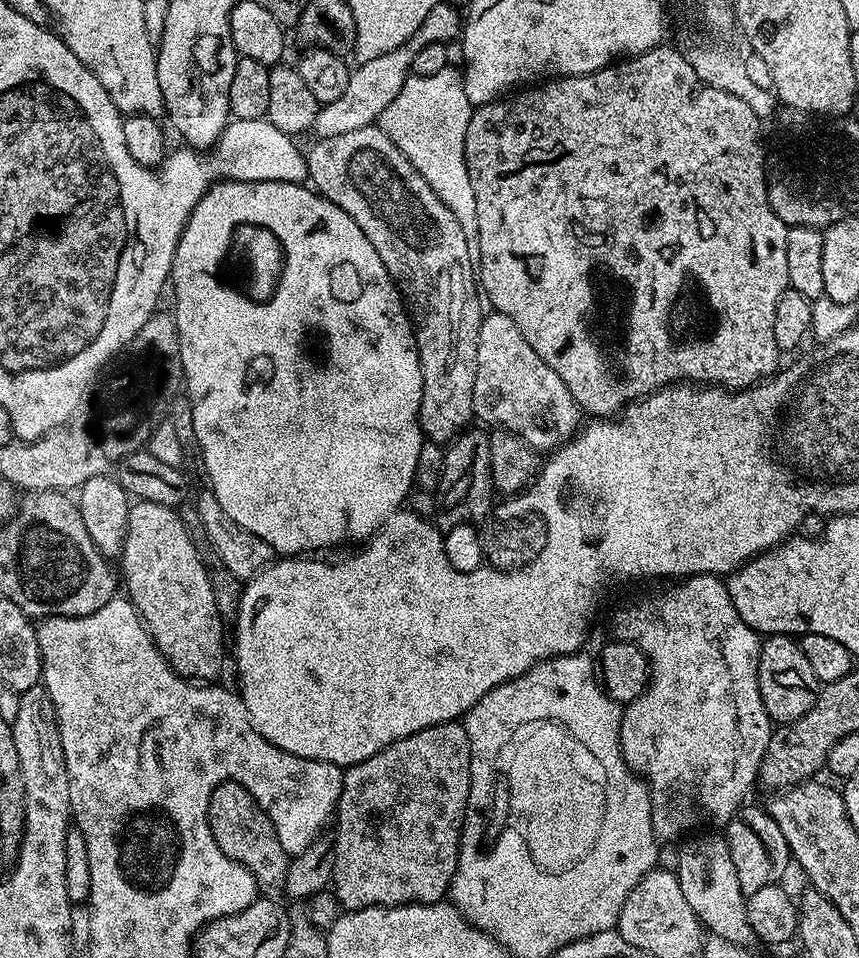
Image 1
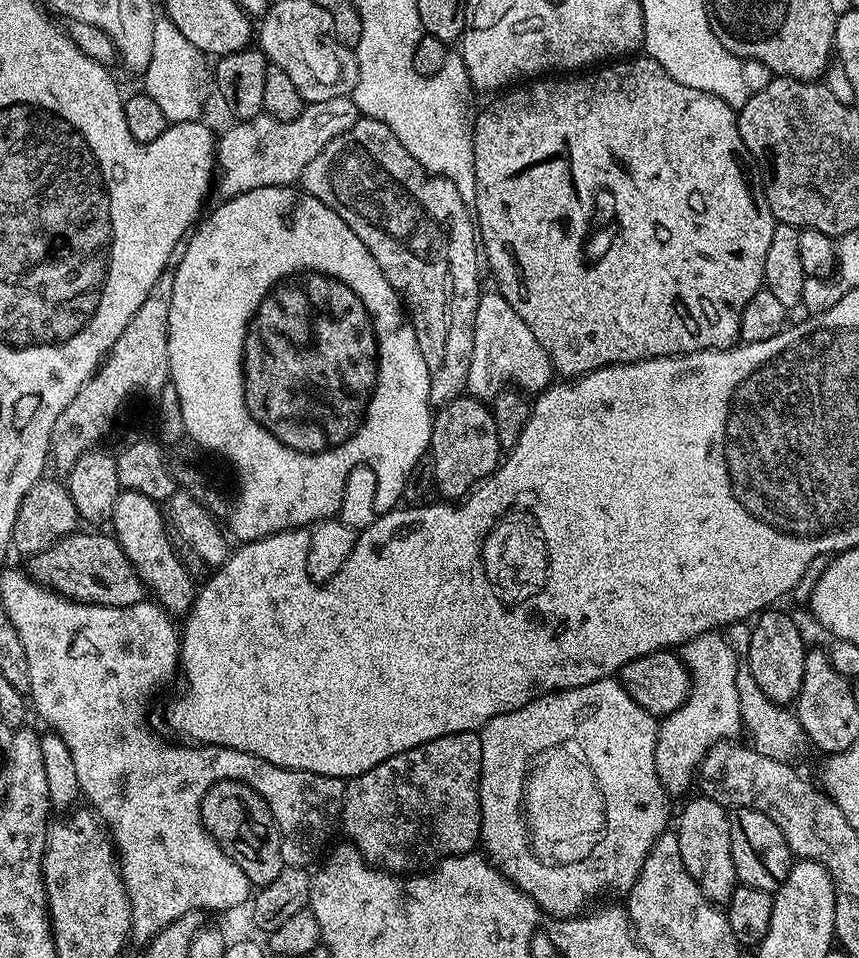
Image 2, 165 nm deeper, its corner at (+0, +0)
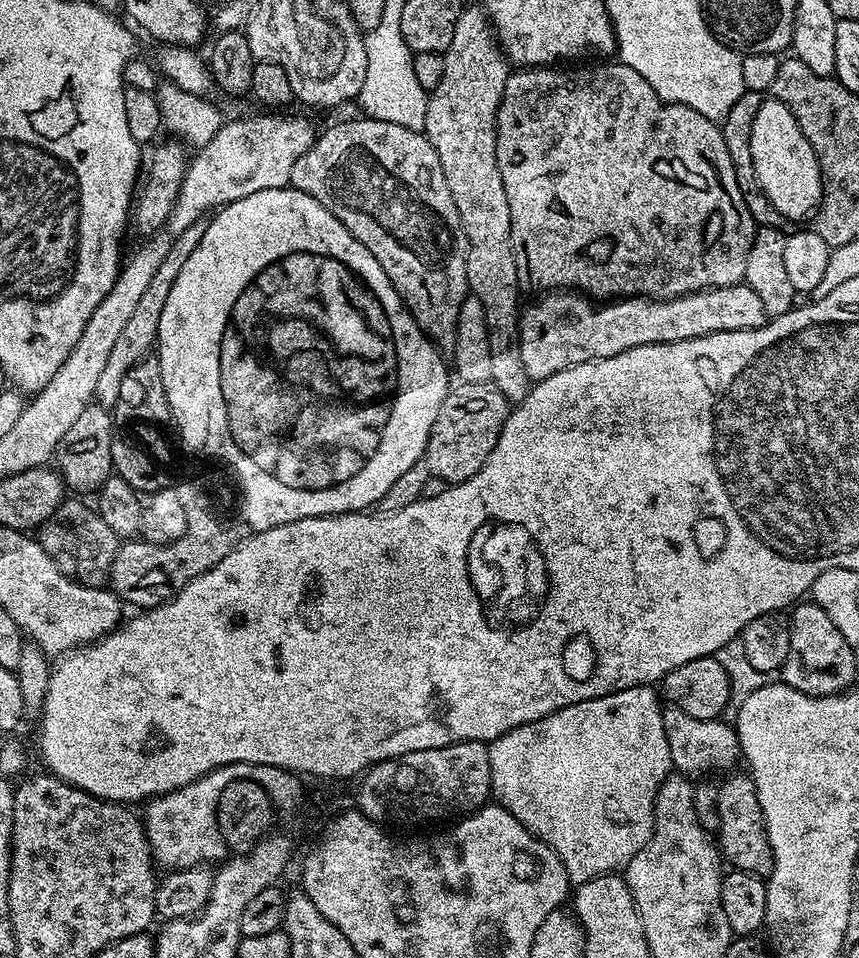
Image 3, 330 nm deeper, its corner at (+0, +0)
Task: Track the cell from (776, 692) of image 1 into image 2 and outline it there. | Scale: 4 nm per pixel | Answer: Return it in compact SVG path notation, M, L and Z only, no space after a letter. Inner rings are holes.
M765 610L755 617L751 625L752 637L746 653L746 665L766 698L776 705L788 706L802 690L806 645L795 618L776 611Z

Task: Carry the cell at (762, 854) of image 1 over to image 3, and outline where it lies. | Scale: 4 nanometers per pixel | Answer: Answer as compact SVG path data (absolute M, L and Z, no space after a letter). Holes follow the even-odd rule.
M728 774L719 781L716 789L716 814L718 816L718 848L723 859L732 863L738 872L749 872L767 878L774 870L774 854L770 850L770 838L766 834L762 806L758 806L758 794L751 775Z

